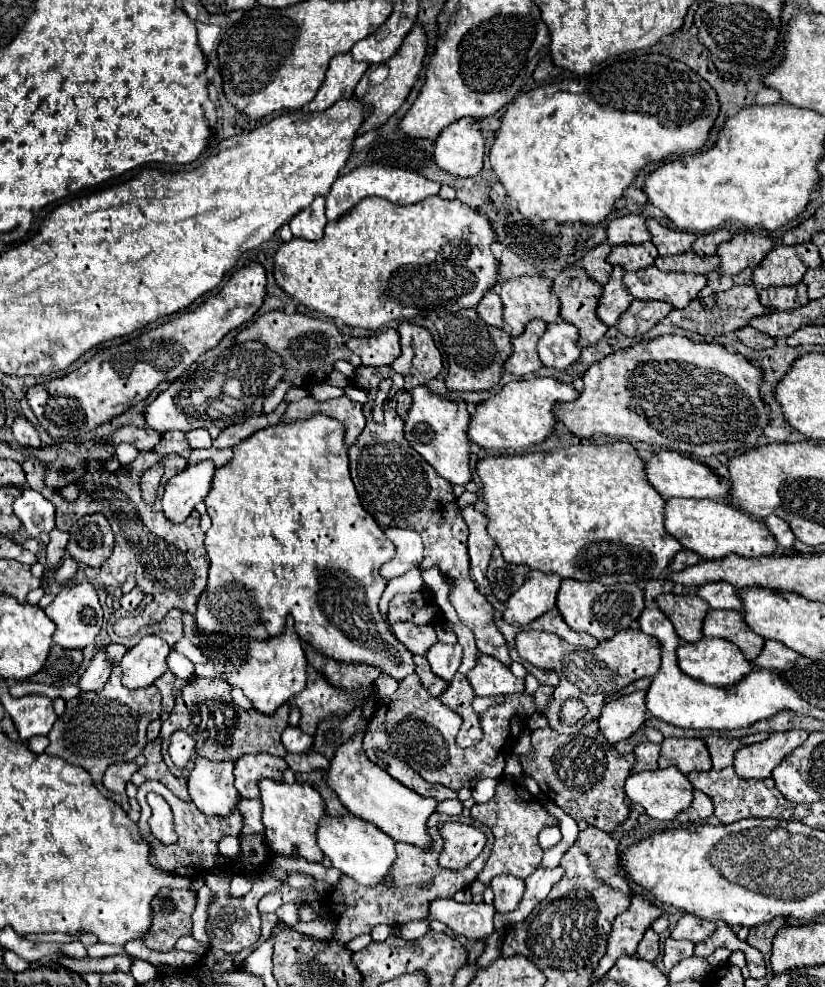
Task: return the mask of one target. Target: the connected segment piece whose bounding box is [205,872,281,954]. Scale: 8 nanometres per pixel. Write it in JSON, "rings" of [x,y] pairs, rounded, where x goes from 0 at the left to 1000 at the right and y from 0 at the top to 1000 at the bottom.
{"rings":[[[253,883],[253,886],[248,886],[248,894],[261,906],[261,912],[256,914],[256,920],[253,920],[251,944],[253,944],[253,950],[256,950],[258,958],[273,963],[276,967],[285,967],[302,960],[302,958],[307,958],[314,952],[314,948],[316,948],[316,942],[314,942],[316,932],[314,932],[312,914],[321,906],[326,906],[328,902],[341,898],[341,894],[331,892],[331,888],[326,888],[326,886],[316,886],[316,888],[309,890],[304,904],[299,904],[292,910],[282,910],[278,906],[278,892],[280,892],[280,888],[275,883]]]}

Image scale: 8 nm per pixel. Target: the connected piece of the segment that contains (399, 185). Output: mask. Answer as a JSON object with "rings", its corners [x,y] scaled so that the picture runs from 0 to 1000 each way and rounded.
{"rings":[[[462,166],[435,168],[428,174],[411,178],[408,184],[401,188],[401,195],[394,199],[396,201],[396,223],[406,223],[406,221],[421,217],[435,203],[440,203],[445,199],[462,199],[476,207],[503,207],[503,205],[510,205],[520,199],[532,197],[532,190],[535,190],[535,186],[522,184],[501,172],[462,168]]]}

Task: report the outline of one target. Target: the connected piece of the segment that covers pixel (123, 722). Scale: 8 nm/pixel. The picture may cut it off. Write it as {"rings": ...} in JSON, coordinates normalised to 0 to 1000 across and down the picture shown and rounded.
{"rings":[[[142,675],[142,679],[135,681],[135,687],[122,701],[98,701],[93,707],[86,707],[81,711],[76,725],[69,727],[62,742],[57,744],[62,754],[57,756],[55,764],[72,766],[79,772],[88,776],[98,776],[101,780],[113,784],[113,794],[118,796],[118,800],[125,806],[142,813],[152,823],[156,823],[154,806],[135,804],[122,794],[125,782],[132,776],[132,762],[135,762],[135,774],[164,770],[178,754],[176,740],[181,732],[185,732],[193,725],[195,725],[195,703],[190,701],[190,697],[185,693],[171,699],[152,697],[147,693],[147,677]]]}

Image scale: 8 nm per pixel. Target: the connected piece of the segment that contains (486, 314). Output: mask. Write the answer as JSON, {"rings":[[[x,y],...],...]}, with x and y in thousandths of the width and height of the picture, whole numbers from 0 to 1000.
{"rings":[[[593,294],[585,302],[583,302],[583,306],[578,308],[578,318],[581,318],[581,322],[583,324],[588,324],[593,330],[600,330],[600,332],[615,332],[612,330],[612,326],[610,326],[610,308],[607,308],[607,302],[598,296],[598,294]]]}

